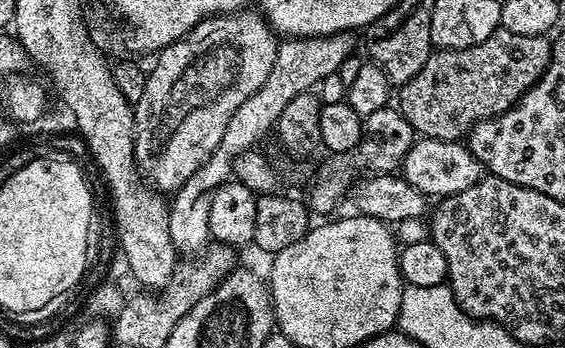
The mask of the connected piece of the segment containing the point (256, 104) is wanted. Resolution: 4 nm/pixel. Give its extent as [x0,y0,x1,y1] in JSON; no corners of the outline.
[220,33,353,157]

